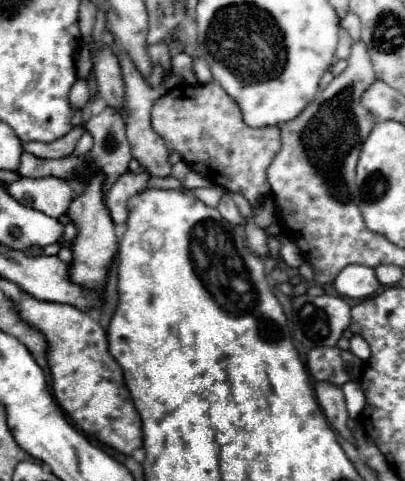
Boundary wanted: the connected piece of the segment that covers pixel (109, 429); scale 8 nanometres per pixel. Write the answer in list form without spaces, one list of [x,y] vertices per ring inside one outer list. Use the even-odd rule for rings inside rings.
[[[28,294],[16,304],[20,316],[46,334],[52,352],[48,362],[52,370],[52,390],[62,410],[76,422],[80,430],[96,436],[102,444],[132,454],[142,446],[140,416],[132,404],[132,396],[124,384],[122,368],[108,352],[108,340],[104,328],[94,322],[88,312],[82,312],[68,304],[42,302]]]

